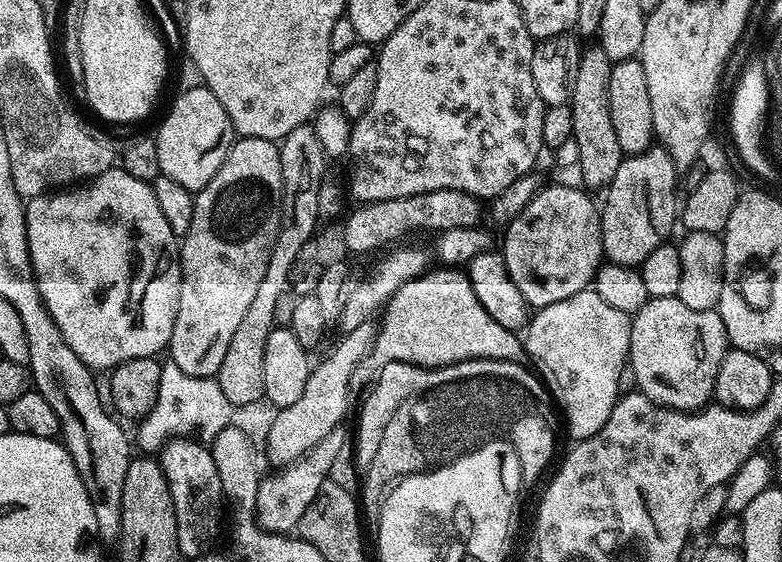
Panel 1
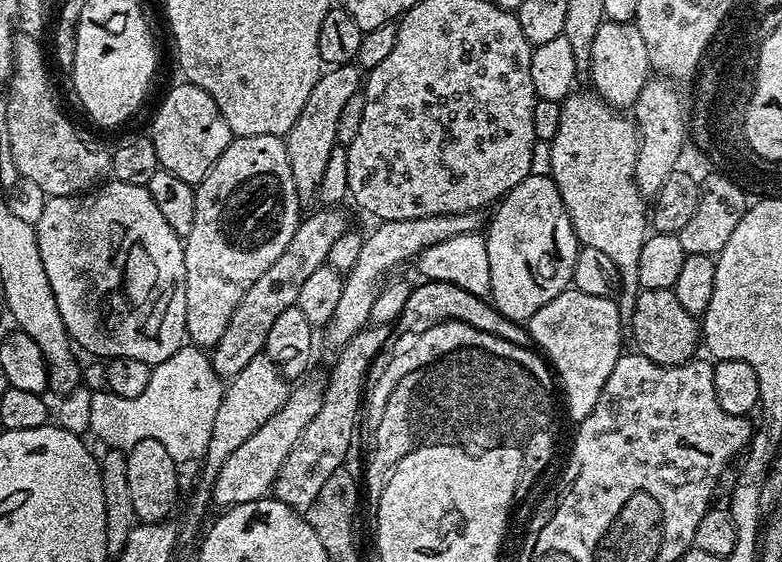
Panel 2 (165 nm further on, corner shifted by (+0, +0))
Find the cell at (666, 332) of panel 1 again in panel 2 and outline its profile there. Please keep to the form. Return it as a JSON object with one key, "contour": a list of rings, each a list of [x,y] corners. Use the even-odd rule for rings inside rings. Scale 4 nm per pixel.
{"contour":[[[643,289],[636,297],[634,318],[632,319],[634,338],[631,343],[641,356],[650,358],[650,362],[658,362],[662,366],[686,364],[697,355],[696,347],[702,344],[702,328],[697,317],[690,315],[678,302],[675,291]]]}

